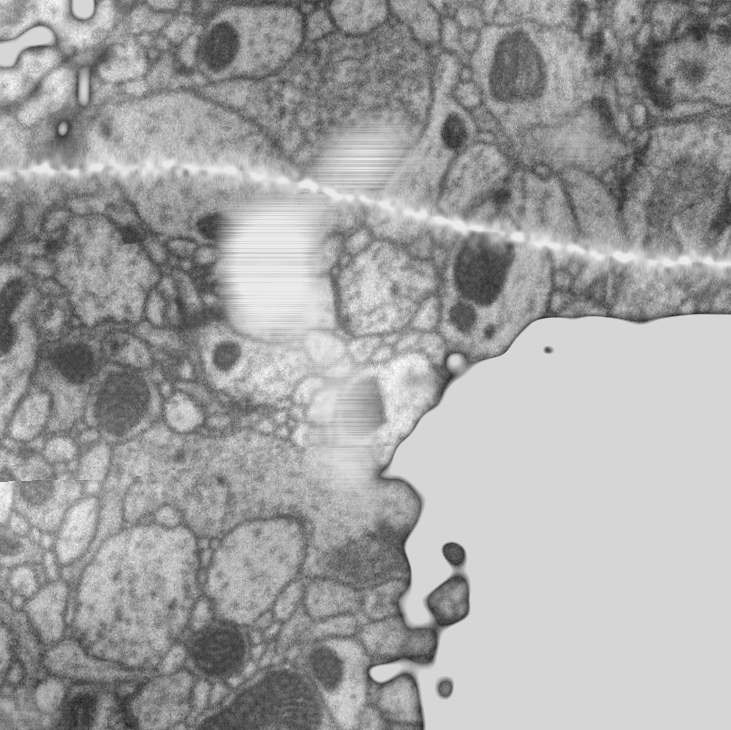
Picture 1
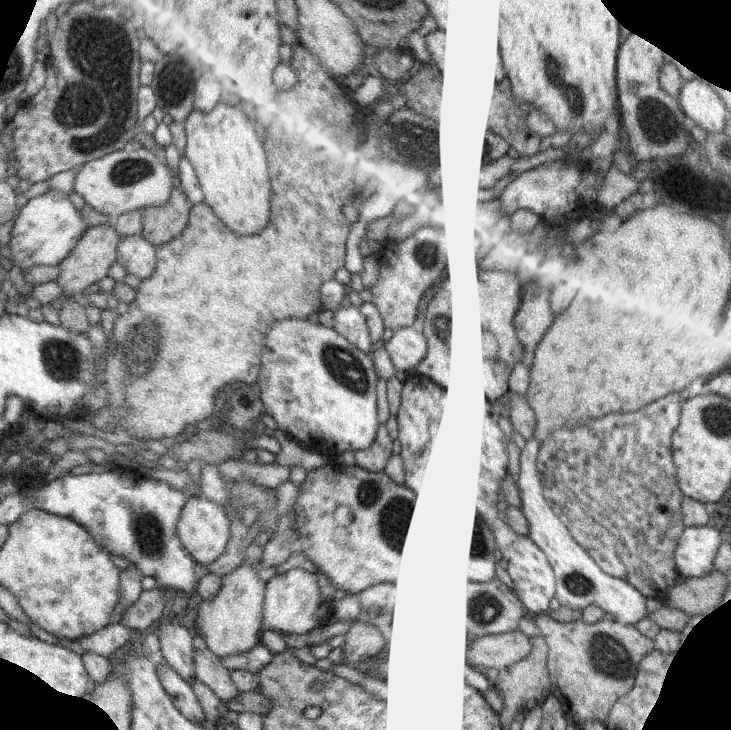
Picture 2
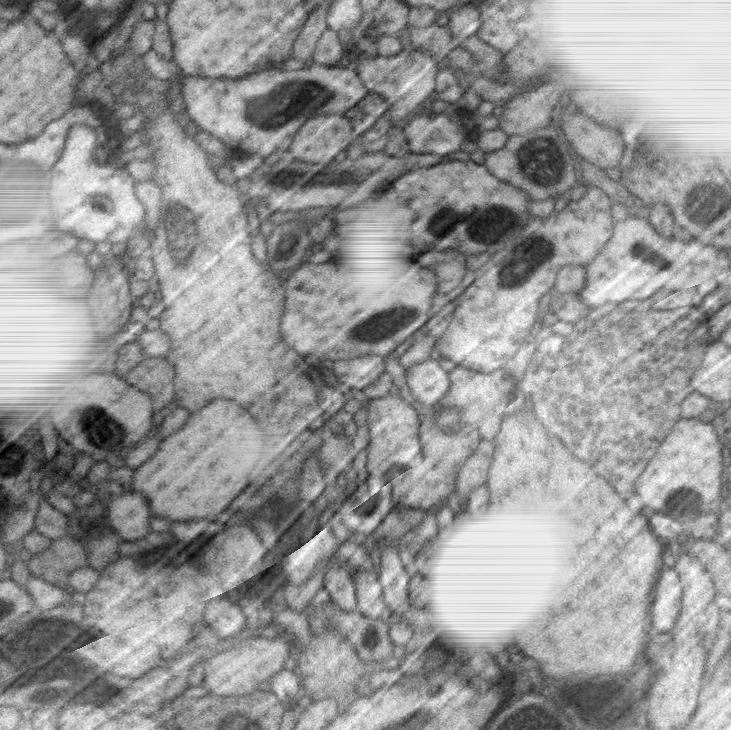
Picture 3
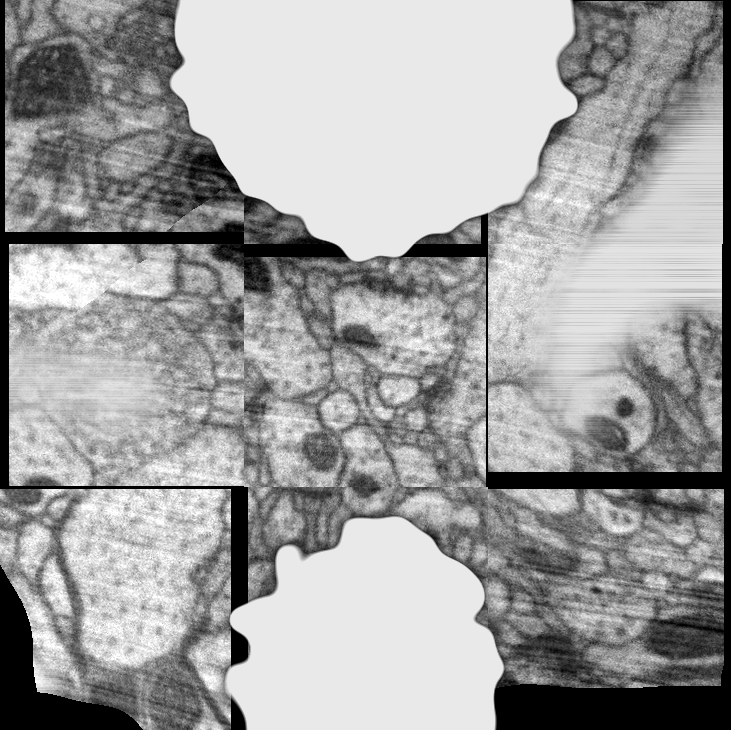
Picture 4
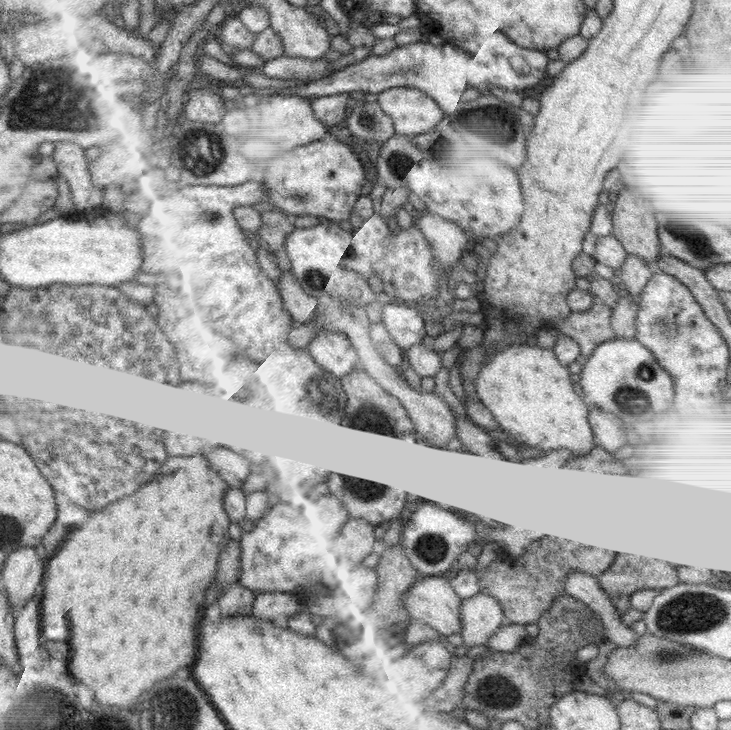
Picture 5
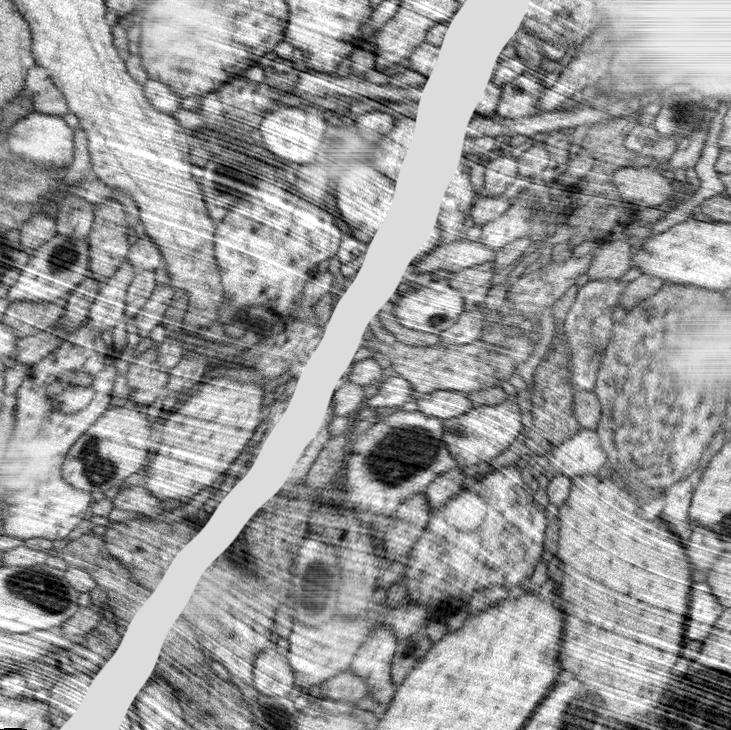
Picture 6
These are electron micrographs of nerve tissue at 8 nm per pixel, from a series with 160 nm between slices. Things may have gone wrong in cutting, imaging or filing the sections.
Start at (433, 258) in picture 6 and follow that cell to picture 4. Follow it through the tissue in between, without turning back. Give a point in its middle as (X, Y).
(262, 311)

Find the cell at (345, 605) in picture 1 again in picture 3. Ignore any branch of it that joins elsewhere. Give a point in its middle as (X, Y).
(154, 375)

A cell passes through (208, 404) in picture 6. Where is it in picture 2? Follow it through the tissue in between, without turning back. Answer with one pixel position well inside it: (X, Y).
(223, 146)

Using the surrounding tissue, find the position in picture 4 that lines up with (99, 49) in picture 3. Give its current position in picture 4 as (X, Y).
(672, 65)

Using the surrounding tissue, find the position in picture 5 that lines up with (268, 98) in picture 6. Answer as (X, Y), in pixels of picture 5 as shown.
(424, 72)

